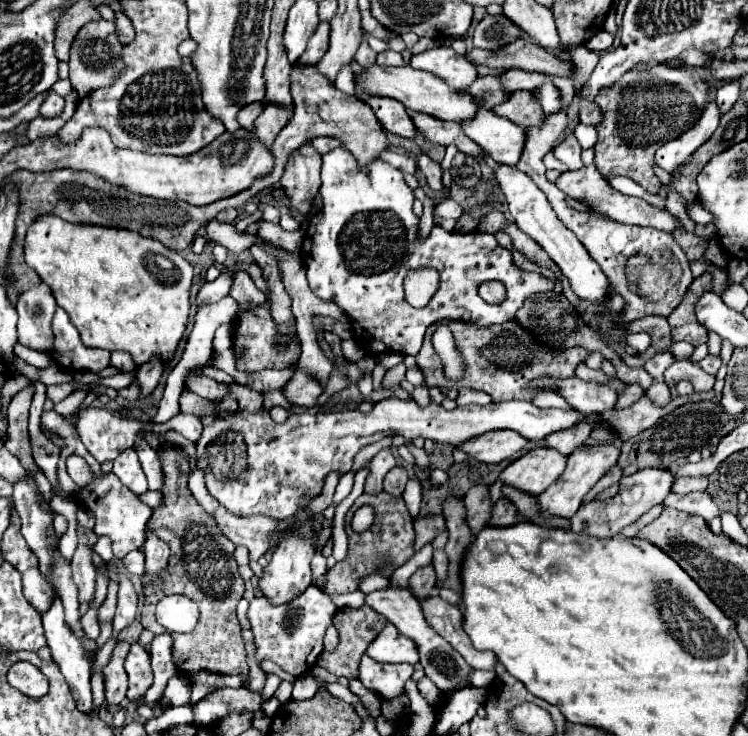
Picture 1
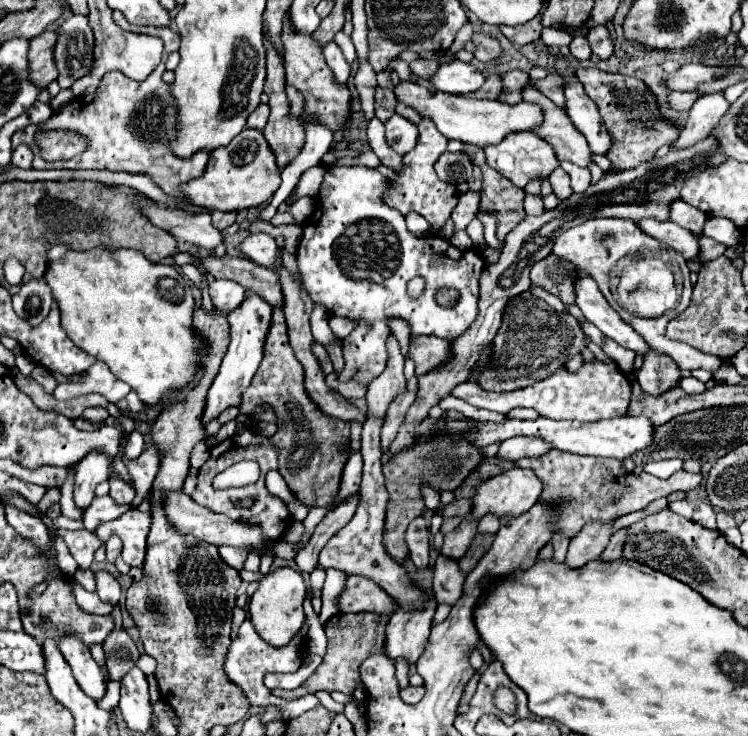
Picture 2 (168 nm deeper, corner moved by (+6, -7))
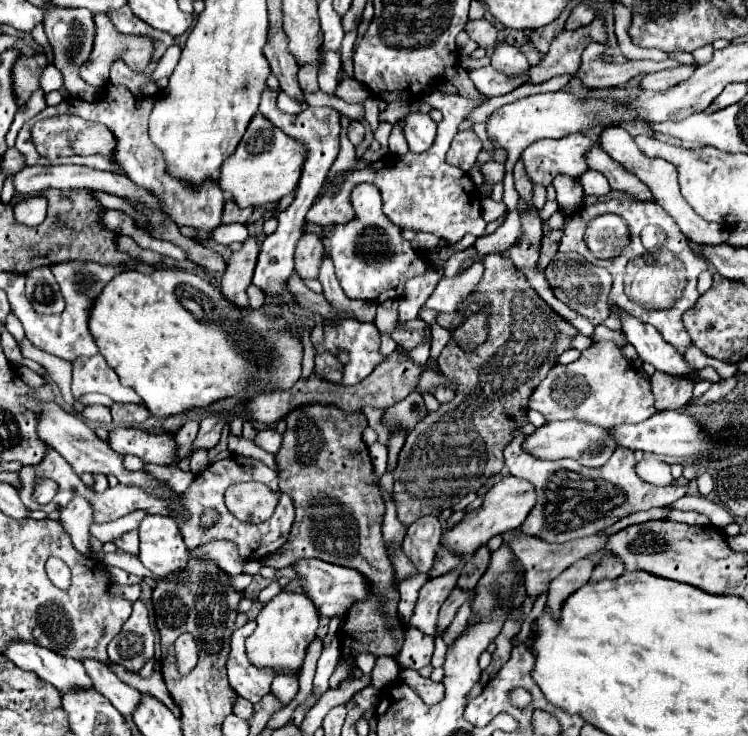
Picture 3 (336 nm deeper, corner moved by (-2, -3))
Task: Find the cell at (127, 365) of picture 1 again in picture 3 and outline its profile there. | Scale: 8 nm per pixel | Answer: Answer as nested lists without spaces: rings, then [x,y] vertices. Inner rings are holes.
[[[102,354],[96,356],[82,356],[76,362],[72,362],[72,394],[74,398],[98,392],[110,396],[114,402],[122,404],[142,404],[140,396],[132,390],[120,384],[116,372],[106,364]]]

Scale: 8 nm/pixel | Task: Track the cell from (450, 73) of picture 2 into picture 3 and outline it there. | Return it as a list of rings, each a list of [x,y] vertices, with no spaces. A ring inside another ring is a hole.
[[[486,66],[478,70],[470,70],[470,78],[484,96],[504,96],[516,90],[518,86],[526,84],[528,72],[520,78],[510,78],[510,76],[504,76],[504,72],[496,72],[492,66]]]

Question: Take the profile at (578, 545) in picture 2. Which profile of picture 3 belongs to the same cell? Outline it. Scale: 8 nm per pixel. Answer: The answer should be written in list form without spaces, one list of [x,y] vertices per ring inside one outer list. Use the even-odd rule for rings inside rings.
[[[582,558],[582,560],[574,562],[568,570],[564,570],[558,578],[554,578],[550,582],[546,606],[552,610],[552,618],[554,620],[558,620],[558,616],[560,616],[560,608],[564,604],[564,598],[568,598],[572,592],[582,588],[584,582],[588,582],[592,570],[594,570],[592,562]]]

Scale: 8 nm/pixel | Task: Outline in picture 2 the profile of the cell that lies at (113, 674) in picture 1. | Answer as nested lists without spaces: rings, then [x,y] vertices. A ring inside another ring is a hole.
[[[124,630],[108,634],[102,648],[104,648],[110,680],[122,680],[122,676],[136,664],[140,656],[134,640]]]

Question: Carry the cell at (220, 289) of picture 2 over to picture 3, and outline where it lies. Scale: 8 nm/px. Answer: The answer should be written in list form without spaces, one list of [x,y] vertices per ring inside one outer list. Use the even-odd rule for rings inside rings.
[[[250,286],[250,288],[248,288],[248,298],[250,298],[250,306],[252,306],[254,310],[266,306],[266,294],[264,294],[260,288],[256,288],[256,286]]]

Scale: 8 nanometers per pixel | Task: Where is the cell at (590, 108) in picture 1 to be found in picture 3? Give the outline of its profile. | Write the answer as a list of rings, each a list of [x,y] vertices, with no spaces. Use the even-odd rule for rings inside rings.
[[[604,128],[602,134],[600,134],[600,142],[602,142],[602,148],[616,160],[620,162],[626,170],[630,170],[632,174],[636,174],[650,190],[652,194],[656,196],[658,204],[674,218],[674,222],[678,224],[678,228],[682,230],[682,234],[686,238],[690,238],[692,242],[696,244],[704,244],[704,246],[716,246],[716,244],[724,244],[730,236],[730,232],[726,228],[722,228],[720,224],[716,222],[706,222],[702,220],[694,210],[692,206],[680,196],[680,188],[678,188],[678,178],[676,178],[676,166],[666,162],[664,158],[650,158],[646,156],[644,152],[640,152],[640,148],[636,146],[634,138],[624,130],[624,128]]]

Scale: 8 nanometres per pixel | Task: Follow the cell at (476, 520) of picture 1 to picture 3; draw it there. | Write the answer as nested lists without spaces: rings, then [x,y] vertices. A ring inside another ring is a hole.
[[[440,548],[438,554],[436,554],[436,560],[434,560],[434,566],[432,566],[432,570],[428,572],[428,578],[442,576],[442,574],[458,568],[460,562],[462,562],[462,558],[458,558],[456,554],[452,554],[452,552],[446,550],[446,548]]]

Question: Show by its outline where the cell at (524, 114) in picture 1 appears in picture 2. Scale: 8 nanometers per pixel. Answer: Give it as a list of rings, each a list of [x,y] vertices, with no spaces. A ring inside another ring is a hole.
[[[533,66],[529,76],[532,83],[522,94],[522,100],[540,104],[540,108],[544,108],[544,124],[540,124],[540,128],[534,128],[532,132],[536,136],[540,136],[542,140],[548,140],[548,144],[552,144],[558,160],[570,160],[578,166],[588,166],[592,162],[592,158],[590,158],[592,152],[590,152],[584,136],[568,120],[566,110],[556,108],[546,96],[540,96],[540,92],[534,88],[534,82],[547,76],[546,70]]]

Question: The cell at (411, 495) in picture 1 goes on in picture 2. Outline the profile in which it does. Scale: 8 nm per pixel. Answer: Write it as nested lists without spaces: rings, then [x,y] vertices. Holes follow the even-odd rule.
[[[414,518],[406,530],[406,544],[410,550],[410,558],[418,570],[430,568],[430,532],[428,522],[424,518]]]

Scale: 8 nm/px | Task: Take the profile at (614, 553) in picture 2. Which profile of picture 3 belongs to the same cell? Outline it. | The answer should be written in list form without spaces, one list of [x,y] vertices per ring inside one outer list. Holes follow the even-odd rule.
[[[604,556],[600,566],[594,568],[590,580],[614,580],[616,576],[624,574],[624,564],[616,556]]]

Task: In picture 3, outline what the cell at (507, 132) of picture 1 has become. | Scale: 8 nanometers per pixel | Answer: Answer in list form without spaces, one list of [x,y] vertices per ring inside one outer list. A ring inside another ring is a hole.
[[[570,134],[560,140],[534,142],[522,152],[522,160],[530,180],[548,186],[558,174],[568,174],[572,178],[582,176],[588,170],[584,156],[592,148],[600,148],[600,142],[584,134]]]

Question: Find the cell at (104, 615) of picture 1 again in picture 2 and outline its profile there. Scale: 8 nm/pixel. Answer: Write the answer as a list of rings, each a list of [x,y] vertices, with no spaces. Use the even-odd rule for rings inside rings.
[[[106,570],[96,572],[96,594],[100,596],[102,602],[118,604],[118,600],[120,600],[120,584],[116,582],[116,578],[110,572],[106,572]]]

